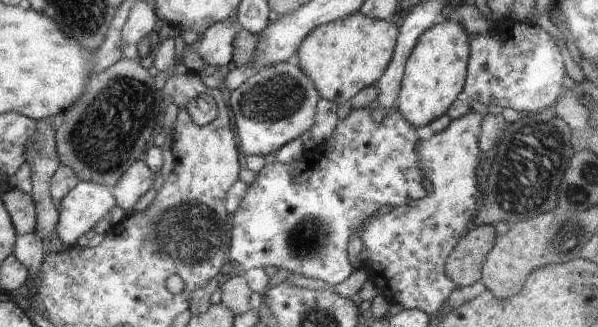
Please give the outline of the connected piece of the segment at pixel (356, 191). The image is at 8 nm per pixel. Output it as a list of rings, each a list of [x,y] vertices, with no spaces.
[[[395,107],[380,116],[372,108],[352,109],[348,117],[336,124],[332,136],[319,147],[324,150],[321,160],[320,156],[315,158],[316,162],[310,159],[311,163],[300,173],[294,169],[294,162],[269,162],[256,174],[234,213],[227,261],[238,270],[274,266],[286,269],[294,276],[324,280],[327,285],[344,282],[353,272],[346,251],[350,236],[362,230],[372,215],[399,211],[408,200],[421,199],[428,194],[422,185],[427,177],[422,174],[416,150],[420,141],[416,127]]]

